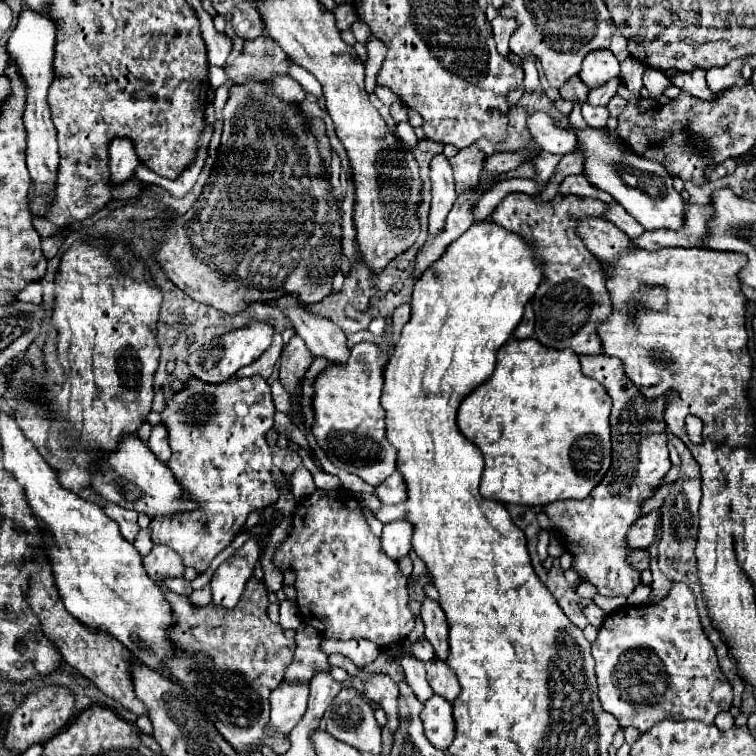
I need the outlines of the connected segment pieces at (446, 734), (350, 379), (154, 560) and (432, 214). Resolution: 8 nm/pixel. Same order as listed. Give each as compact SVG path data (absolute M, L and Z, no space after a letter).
M433 695L431 701L425 703L423 715L421 715L423 727L425 727L425 737L429 739L431 745L437 749L447 749L453 735L455 735L455 721L451 719L451 703L443 697Z
M359 343L351 349L347 363L329 363L313 383L313 435L329 461L359 475L369 485L379 485L395 471L395 451L385 439L385 411L381 407L383 351L373 343Z
M155 545L151 549L151 553L143 559L143 567L153 581L179 577L183 575L183 569L185 569L179 555L175 555L175 551L163 545Z
M439 153L431 159L431 209L429 209L429 233L439 233L443 229L445 217L451 211L457 193L453 183L453 171L449 159Z

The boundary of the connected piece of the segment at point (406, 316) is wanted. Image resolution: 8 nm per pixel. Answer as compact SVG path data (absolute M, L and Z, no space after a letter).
M401 305L395 313L393 313L393 333L399 337L403 325L409 321L411 317L411 305Z

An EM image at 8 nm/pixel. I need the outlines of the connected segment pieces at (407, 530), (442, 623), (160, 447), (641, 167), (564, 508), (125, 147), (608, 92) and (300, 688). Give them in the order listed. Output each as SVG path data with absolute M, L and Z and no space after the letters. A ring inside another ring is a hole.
M407 521L387 523L383 527L383 535L381 535L383 551L395 561L409 555L409 551L411 551L411 531L413 531L413 527Z
M425 599L421 603L421 619L425 623L425 637L431 641L439 659L447 659L447 621L439 601Z
M157 423L153 429L151 429L151 435L147 439L147 445L149 449L155 453L155 457L163 463L167 463L167 459L171 457L171 449L169 449L169 441L167 441L167 429Z
M591 127L585 131L577 131L577 135L579 147L585 147L587 153L583 175L591 185L613 195L645 229L683 229L687 201L681 197L679 191L675 191L673 177L667 173L665 165L641 155L623 155L621 143L609 135L609 129ZM623 175L629 175L629 185L623 181Z
M581 355L581 371L599 381L613 399L611 409L611 441L613 441L613 461L603 477L603 481L585 497L583 501L555 501L543 507L551 525L557 531L565 551L573 555L573 571L581 575L587 583L593 583L601 595L629 595L639 583L639 571L629 565L627 555L627 533L633 523L641 517L643 501L653 497L653 489L665 479L671 469L667 453L667 433L665 433L665 407L667 397L647 399L637 385L627 377L623 363L607 355Z
M115 137L109 143L109 185L117 187L133 177L135 167L139 165L139 157L135 153L135 145L127 137Z
M611 79L611 83L599 87L599 89L591 89L587 95L587 103L591 105L607 105L609 99L617 93L619 87L619 79Z
M281 683L271 693L271 717L267 731L289 735L307 709L309 685L307 683Z

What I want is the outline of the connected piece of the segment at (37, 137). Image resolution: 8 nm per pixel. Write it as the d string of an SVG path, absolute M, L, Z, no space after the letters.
M21 11L19 23L13 29L7 51L9 59L15 63L19 77L25 83L25 93L27 93L27 103L25 103L25 131L27 131L27 167L31 181L35 183L35 197L29 203L29 209L35 215L45 217L47 203L53 197L53 183L55 183L55 171L59 165L59 153L57 153L57 131L51 121L51 111L47 103L47 89L53 79L53 59L55 59L55 45L57 45L57 25L47 19L45 15L39 15L35 11Z

